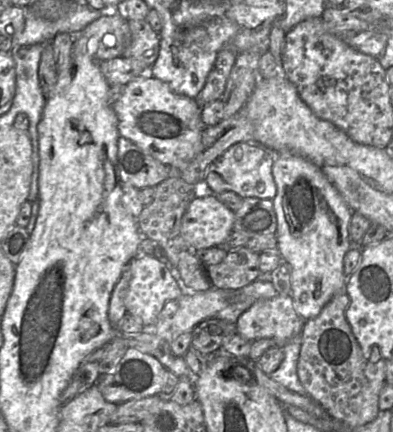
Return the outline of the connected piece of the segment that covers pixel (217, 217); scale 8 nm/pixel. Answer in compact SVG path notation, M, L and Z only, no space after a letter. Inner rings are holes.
M215 194L195 197L181 221L181 234L189 252L217 247L233 232L235 212L220 202Z

